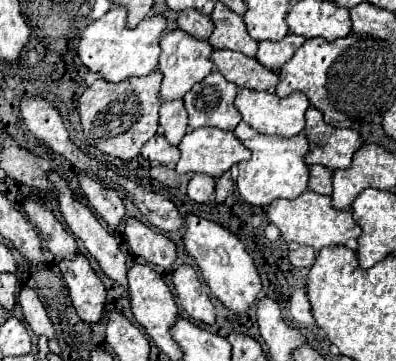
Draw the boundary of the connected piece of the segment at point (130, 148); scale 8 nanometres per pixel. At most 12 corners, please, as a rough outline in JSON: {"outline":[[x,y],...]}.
{"outline":[[159,70],[99,78],[79,98],[85,138],[131,160],[159,132]]}

